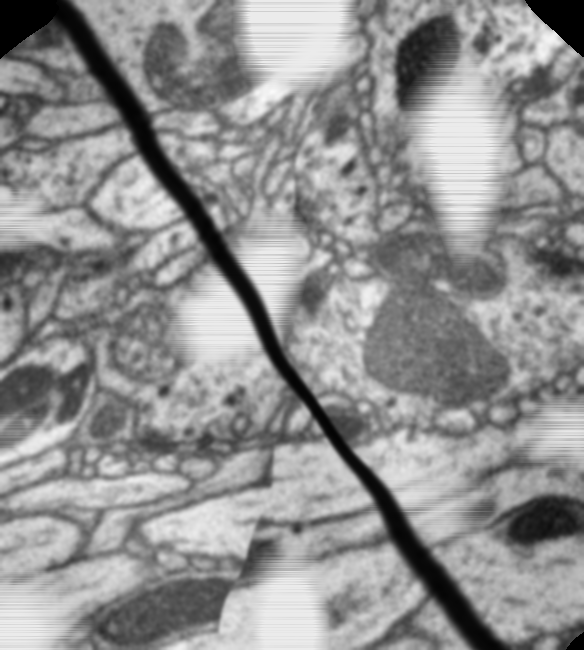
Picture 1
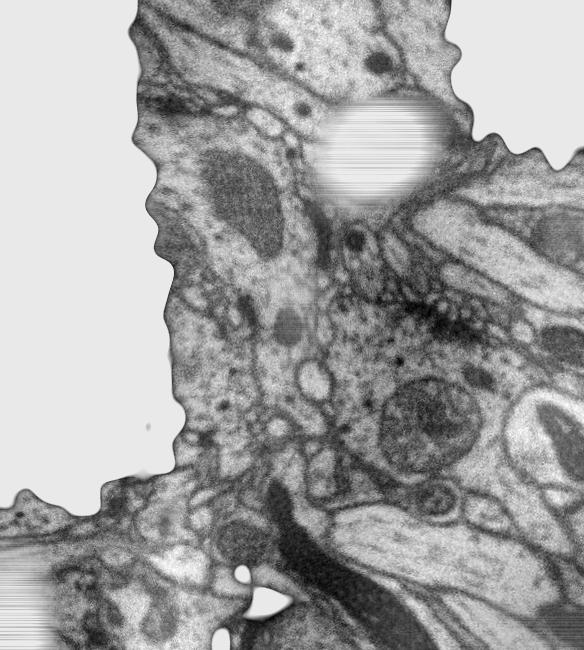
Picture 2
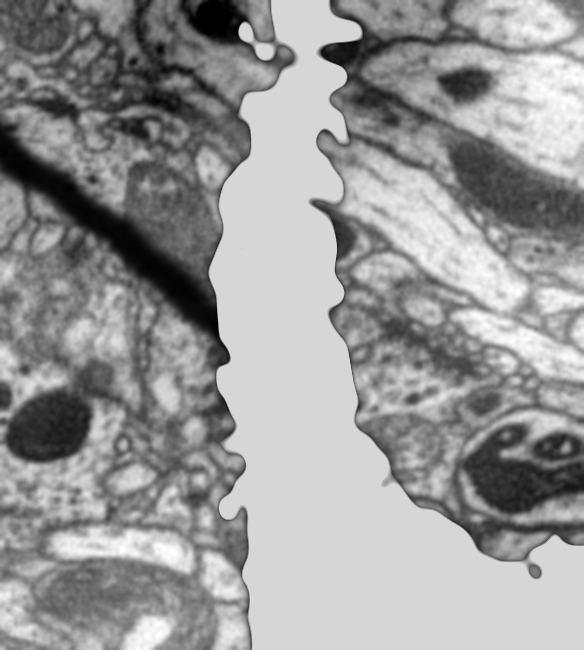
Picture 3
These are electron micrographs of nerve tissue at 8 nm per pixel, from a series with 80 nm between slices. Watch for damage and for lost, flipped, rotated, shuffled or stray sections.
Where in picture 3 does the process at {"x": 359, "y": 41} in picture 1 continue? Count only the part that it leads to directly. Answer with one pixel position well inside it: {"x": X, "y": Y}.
{"x": 122, "y": 482}

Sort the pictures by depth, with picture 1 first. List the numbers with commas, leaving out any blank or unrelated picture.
1, 3, 2

